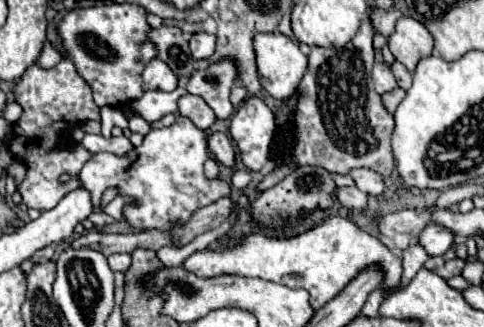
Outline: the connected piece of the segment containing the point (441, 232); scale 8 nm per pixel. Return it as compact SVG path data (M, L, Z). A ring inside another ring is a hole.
M430 223L422 233L420 233L420 245L426 249L428 255L444 255L452 245L454 245L454 233L448 227Z

